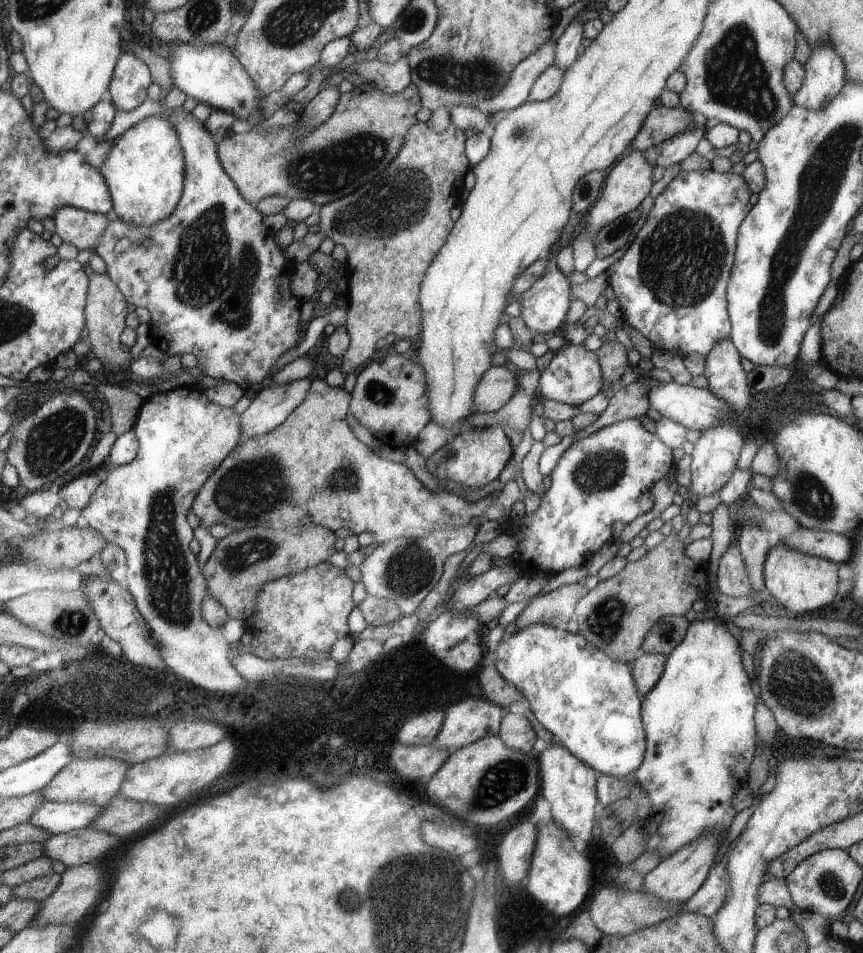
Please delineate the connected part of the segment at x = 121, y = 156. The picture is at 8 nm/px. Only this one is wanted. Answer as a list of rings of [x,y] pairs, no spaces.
[[[150,115],[116,138],[102,174],[113,199],[112,216],[136,226],[164,221],[177,208],[185,188],[186,166],[177,130],[168,118]]]

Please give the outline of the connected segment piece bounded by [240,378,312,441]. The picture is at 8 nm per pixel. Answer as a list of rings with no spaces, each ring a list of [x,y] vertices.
[[[303,378],[284,385],[270,383],[255,392],[250,406],[240,415],[242,441],[280,426],[299,408],[311,386],[311,380]]]

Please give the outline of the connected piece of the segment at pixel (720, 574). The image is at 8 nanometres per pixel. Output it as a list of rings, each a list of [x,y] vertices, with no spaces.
[[[736,542],[728,546],[728,549],[720,558],[716,578],[718,590],[726,596],[745,597],[751,594],[753,590],[747,568],[742,556],[740,547]]]

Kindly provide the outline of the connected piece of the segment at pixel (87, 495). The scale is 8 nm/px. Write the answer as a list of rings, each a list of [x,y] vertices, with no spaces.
[[[101,471],[82,473],[63,486],[59,494],[66,501],[67,508],[81,511],[88,506],[102,480]]]

